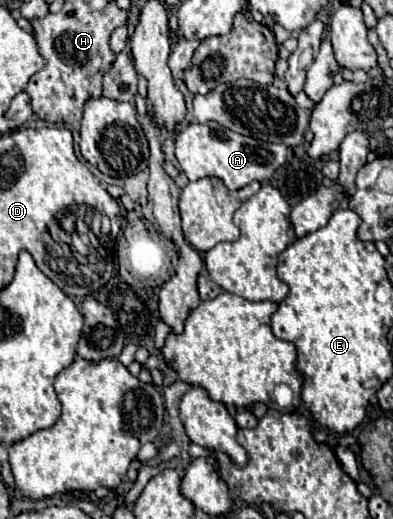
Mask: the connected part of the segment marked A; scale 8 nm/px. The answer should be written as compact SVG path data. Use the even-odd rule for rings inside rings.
M215 121L205 125L189 123L175 139L175 157L189 181L197 181L201 177L219 177L231 191L237 191L251 181L269 181L269 177L285 163L285 153L285 145L265 143L247 135L239 135Z

